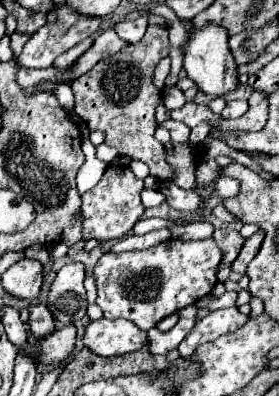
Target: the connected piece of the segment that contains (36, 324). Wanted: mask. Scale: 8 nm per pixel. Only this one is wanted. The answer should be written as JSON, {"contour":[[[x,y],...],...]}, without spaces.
{"contour":[[[36,303],[36,305],[30,305],[28,307],[30,311],[30,329],[36,337],[44,337],[48,335],[50,331],[54,331],[54,319],[52,319],[52,313],[48,311],[48,307],[44,303]]]}

